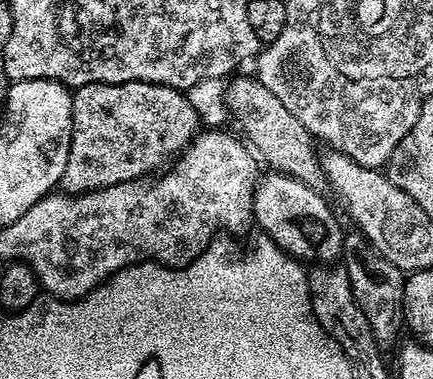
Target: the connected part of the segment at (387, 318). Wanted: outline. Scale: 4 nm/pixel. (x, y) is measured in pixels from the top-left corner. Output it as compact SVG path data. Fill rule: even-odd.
M349 231L343 242L340 255L342 266L350 278L351 293L362 314L370 323L371 333L374 334L375 344L382 352L393 348L399 341L398 334L404 328L404 278L405 273L393 263L386 262L378 255L359 231Z

